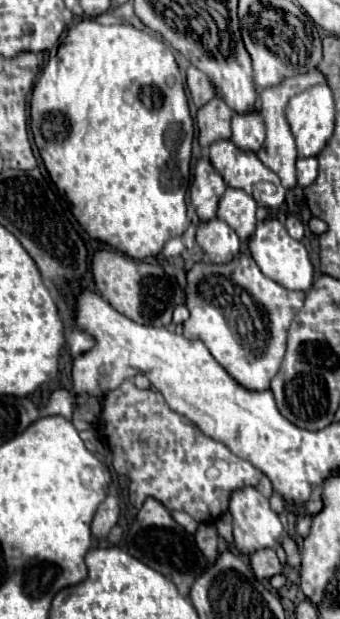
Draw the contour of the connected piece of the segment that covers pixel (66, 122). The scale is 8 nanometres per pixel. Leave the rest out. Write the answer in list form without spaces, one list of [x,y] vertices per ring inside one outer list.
[[[83,19],[49,50],[49,60],[30,98],[35,145],[49,177],[57,189],[65,191],[77,223],[93,239],[133,259],[155,257],[169,239],[183,235],[189,227],[185,195],[191,174],[194,122],[185,95],[185,74],[180,73],[175,61],[178,52],[174,49],[171,53],[163,41],[133,25],[99,25],[96,20]]]

